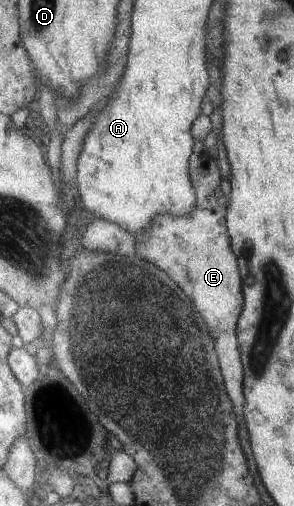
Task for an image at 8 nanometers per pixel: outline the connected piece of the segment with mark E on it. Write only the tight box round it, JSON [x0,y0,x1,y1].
[137,150,245,415]

